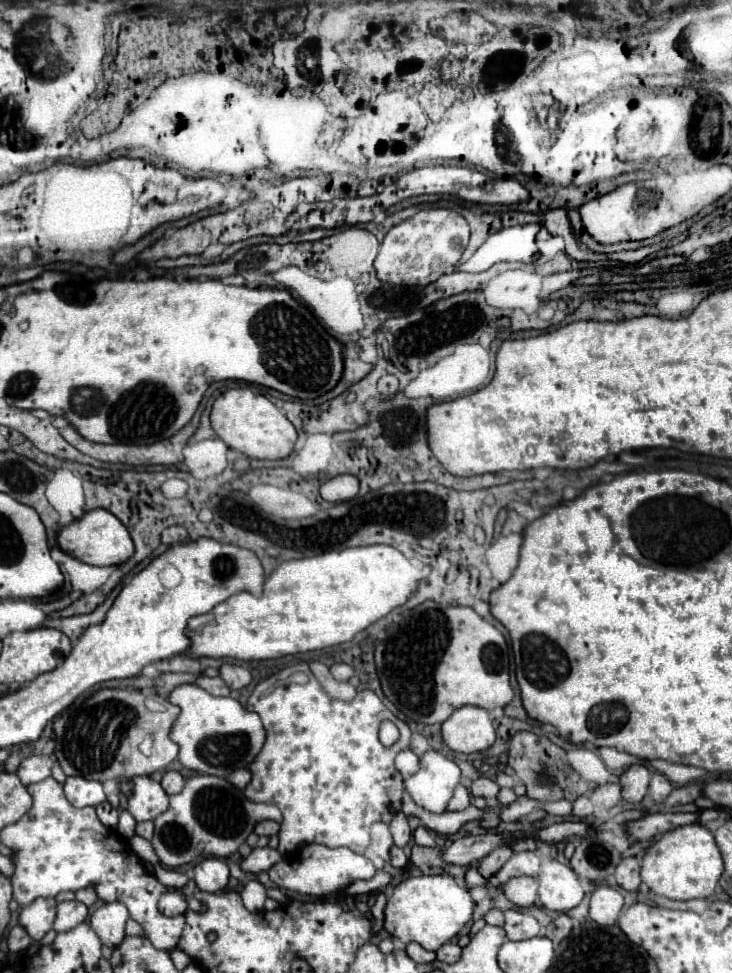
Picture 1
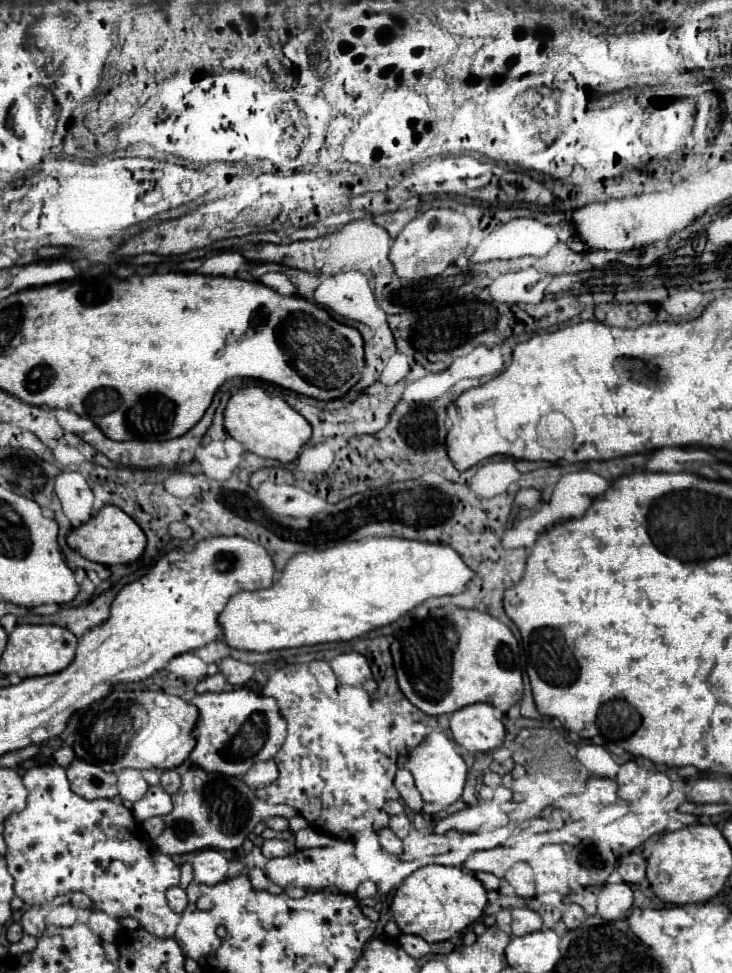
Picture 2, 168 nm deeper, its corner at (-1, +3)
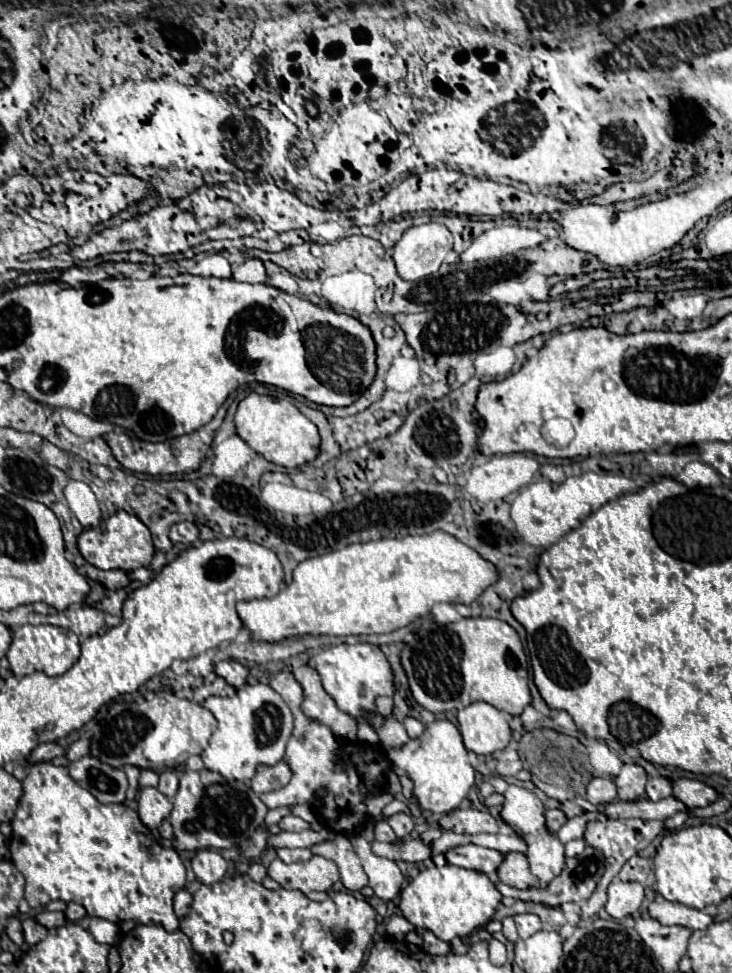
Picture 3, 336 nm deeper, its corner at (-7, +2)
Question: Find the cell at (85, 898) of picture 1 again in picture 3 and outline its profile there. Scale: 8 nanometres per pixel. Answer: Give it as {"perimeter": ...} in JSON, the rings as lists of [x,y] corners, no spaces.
{"perimeter":[[[69,902],[69,904],[67,904],[67,910],[65,910],[65,918],[71,920],[71,922],[77,922],[77,920],[85,918],[83,906],[79,906],[79,904],[75,904],[75,902]]]}

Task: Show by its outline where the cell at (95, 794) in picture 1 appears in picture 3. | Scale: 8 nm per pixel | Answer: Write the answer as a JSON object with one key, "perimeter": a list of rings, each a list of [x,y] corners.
{"perimeter":[[[85,756],[69,766],[69,776],[101,804],[123,804],[127,792],[127,776],[123,770],[103,764],[99,758]]]}

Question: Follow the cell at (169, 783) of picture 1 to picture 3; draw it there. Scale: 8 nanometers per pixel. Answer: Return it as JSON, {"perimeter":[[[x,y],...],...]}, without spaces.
{"perimeter":[[[163,770],[159,774],[159,786],[157,786],[157,790],[163,792],[167,798],[175,796],[177,786],[179,786],[179,776],[173,770]]]}

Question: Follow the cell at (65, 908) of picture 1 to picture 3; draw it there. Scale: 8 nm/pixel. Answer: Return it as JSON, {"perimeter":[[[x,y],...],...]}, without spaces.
{"perimeter":[[[43,910],[43,912],[39,912],[35,916],[35,922],[41,924],[41,926],[45,926],[45,928],[59,928],[67,920],[63,918],[63,912],[47,912],[47,910]]]}

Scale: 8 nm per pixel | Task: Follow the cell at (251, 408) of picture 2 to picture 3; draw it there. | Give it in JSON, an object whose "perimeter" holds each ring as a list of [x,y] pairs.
{"perimeter":[[[249,394],[245,400],[239,402],[237,414],[235,414],[235,426],[237,434],[261,456],[265,456],[269,462],[285,468],[299,468],[307,462],[313,462],[319,456],[319,430],[317,426],[305,418],[290,400],[275,400],[271,396],[259,396]]]}

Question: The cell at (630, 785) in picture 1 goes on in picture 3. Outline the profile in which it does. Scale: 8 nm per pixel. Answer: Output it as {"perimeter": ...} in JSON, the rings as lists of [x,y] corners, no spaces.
{"perimeter":[[[623,764],[619,776],[615,776],[617,786],[617,798],[619,800],[637,800],[645,794],[645,782],[647,774],[637,764]]]}

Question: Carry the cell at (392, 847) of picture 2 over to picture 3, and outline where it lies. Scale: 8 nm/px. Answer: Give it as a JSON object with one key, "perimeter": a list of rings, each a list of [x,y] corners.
{"perimeter":[[[379,820],[375,824],[375,830],[373,832],[375,832],[375,840],[379,840],[379,842],[395,842],[397,840],[395,832],[391,830],[391,826],[385,820]]]}

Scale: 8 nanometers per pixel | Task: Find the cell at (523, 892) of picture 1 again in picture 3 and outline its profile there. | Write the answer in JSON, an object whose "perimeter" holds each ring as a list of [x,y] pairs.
{"perimeter":[[[509,852],[503,856],[501,866],[497,868],[497,876],[503,884],[515,886],[515,888],[531,888],[539,886],[537,878],[531,874],[527,866],[527,858],[521,852]]]}

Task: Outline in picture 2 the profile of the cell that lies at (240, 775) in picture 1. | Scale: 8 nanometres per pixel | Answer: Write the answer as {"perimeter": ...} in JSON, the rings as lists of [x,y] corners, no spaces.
{"perimeter":[[[255,761],[249,771],[243,775],[243,781],[251,787],[269,785],[277,777],[277,769],[273,761]]]}

